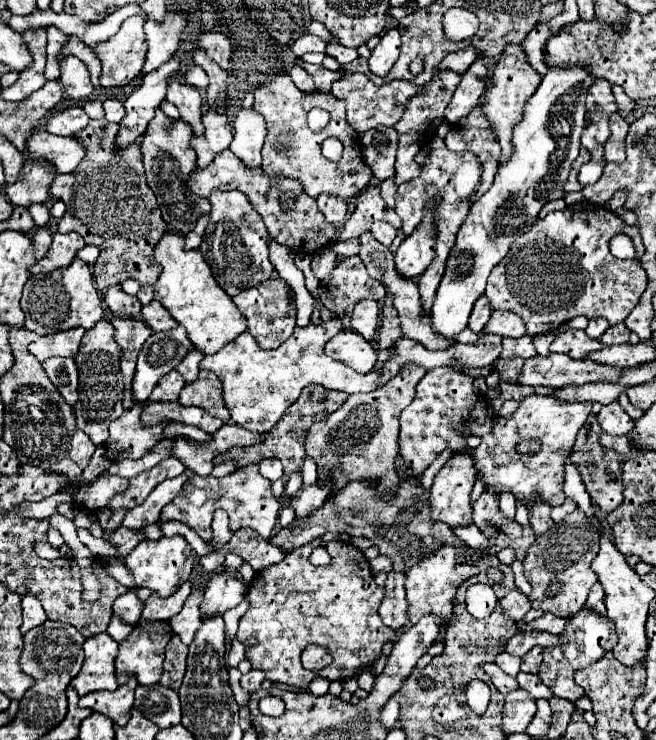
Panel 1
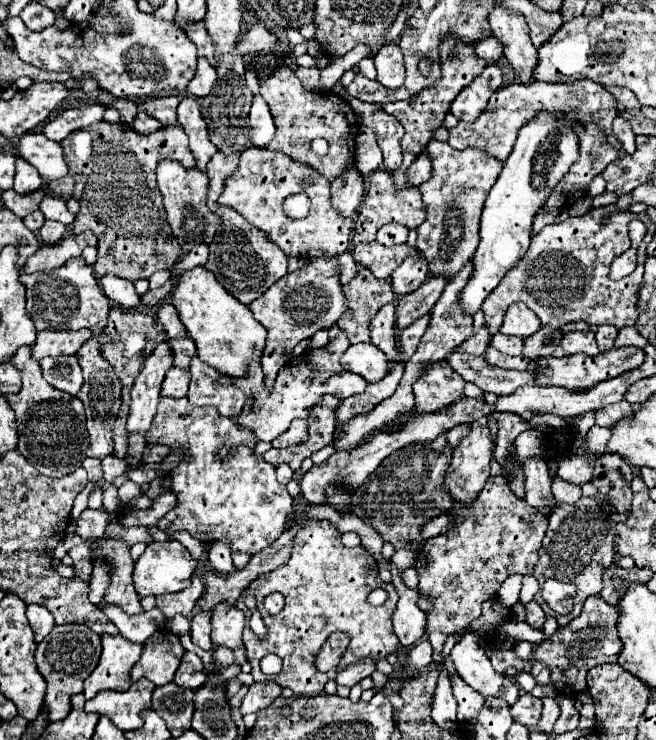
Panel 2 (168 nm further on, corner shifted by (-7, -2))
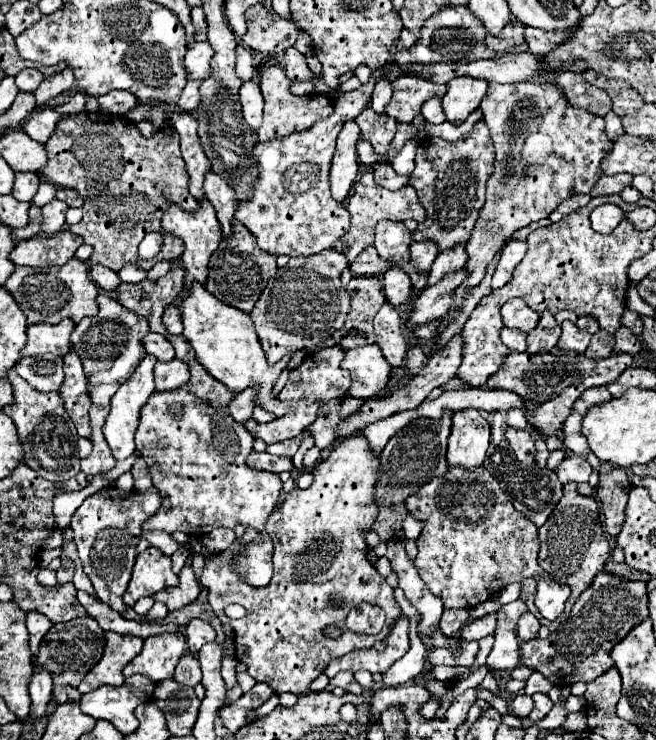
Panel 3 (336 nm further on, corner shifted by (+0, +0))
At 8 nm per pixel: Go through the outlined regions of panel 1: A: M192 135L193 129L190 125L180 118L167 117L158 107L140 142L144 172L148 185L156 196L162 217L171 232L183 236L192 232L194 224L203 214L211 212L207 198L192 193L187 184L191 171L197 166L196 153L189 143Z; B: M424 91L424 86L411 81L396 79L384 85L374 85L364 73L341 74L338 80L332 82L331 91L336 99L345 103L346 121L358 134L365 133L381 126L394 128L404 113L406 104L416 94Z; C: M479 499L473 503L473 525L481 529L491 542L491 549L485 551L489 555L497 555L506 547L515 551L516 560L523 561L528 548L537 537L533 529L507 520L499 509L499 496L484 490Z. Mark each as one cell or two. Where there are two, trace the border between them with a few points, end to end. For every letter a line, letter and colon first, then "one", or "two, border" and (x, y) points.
A: one
B: one
C: one

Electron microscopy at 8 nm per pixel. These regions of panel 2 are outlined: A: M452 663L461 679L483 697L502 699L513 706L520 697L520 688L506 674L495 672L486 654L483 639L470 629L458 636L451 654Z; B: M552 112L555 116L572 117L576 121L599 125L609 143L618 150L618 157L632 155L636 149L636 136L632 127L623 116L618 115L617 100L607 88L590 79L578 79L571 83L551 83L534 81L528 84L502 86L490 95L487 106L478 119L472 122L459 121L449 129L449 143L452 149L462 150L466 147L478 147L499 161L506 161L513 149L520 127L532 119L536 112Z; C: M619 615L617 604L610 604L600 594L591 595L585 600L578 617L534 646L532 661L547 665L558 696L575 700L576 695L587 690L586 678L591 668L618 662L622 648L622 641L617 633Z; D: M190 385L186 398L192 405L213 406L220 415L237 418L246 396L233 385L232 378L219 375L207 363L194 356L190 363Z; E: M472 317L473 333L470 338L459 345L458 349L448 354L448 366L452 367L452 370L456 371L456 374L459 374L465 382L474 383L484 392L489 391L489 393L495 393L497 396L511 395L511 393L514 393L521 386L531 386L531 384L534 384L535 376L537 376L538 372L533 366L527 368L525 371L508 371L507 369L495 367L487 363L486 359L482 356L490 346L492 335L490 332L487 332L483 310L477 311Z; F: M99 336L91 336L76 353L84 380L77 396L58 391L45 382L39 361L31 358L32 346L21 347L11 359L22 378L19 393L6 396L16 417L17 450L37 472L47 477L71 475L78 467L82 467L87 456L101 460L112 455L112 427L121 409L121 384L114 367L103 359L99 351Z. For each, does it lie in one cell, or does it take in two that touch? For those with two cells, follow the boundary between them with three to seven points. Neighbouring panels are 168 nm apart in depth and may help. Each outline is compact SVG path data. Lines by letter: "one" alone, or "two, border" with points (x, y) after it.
A: one
B: two, border (617, 114), (612, 120), (611, 130), (627, 154)
C: one
D: one
E: two, border (456, 349), (467, 354), (481, 356)
F: two, border (75, 396), (82, 403), (84, 410), (85, 425), (89, 438), (88, 455)

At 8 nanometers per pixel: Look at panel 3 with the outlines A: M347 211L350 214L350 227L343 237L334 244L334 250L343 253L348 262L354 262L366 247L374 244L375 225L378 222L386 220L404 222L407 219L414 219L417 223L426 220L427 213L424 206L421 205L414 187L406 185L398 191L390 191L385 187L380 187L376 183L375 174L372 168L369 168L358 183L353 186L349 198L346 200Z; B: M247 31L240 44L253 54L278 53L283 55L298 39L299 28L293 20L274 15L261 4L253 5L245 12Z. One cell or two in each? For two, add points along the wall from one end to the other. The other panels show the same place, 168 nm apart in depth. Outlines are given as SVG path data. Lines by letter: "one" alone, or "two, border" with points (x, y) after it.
A: one
B: one

